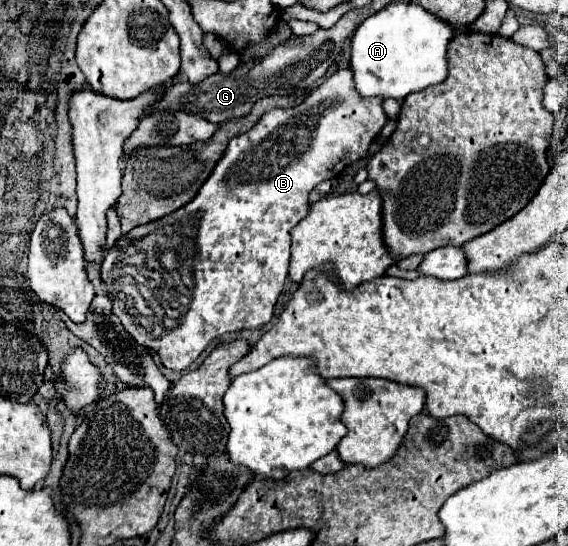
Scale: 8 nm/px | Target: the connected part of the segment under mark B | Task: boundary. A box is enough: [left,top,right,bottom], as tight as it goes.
[103,69,387,371]

